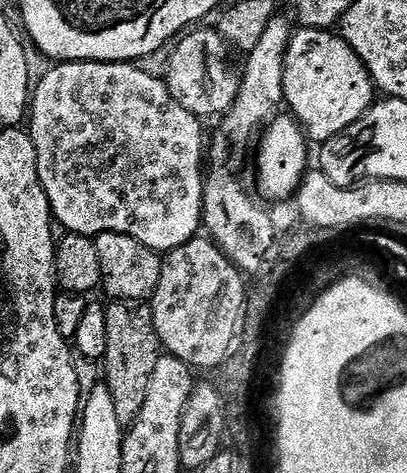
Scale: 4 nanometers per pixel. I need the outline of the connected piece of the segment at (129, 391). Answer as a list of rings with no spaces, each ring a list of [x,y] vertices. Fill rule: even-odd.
[[[114,299],[105,306],[106,313],[106,353],[102,360],[102,383],[110,389],[114,400],[114,414],[126,429],[132,426],[142,405],[146,405],[146,393],[150,390],[150,377],[158,365],[162,354],[160,338],[154,329],[151,306],[139,299]]]

